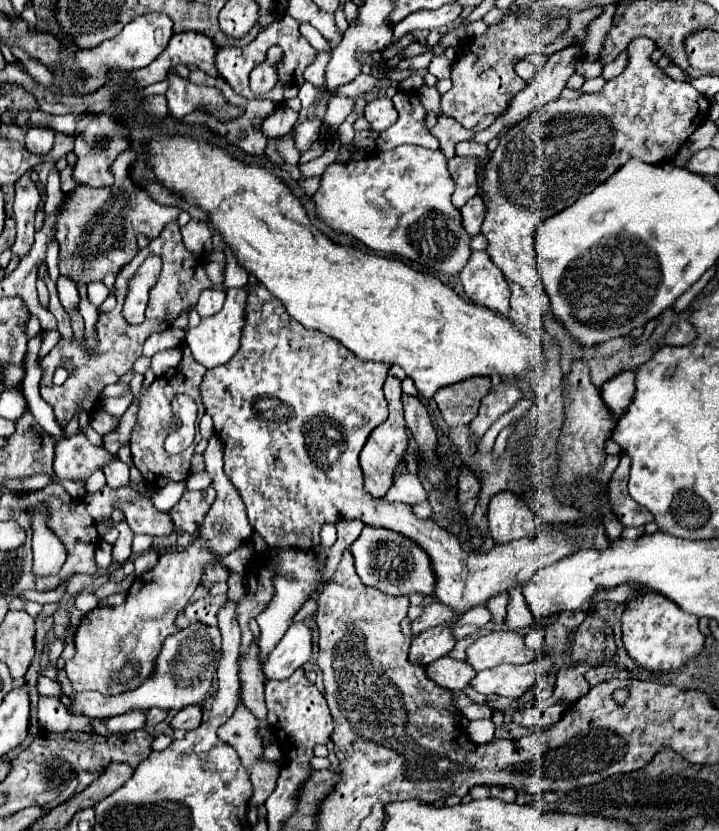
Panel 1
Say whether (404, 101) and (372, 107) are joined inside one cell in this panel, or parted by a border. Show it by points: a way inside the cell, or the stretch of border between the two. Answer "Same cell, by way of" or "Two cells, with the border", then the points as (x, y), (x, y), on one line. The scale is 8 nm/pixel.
Two cells, with the border (375, 136), (379, 135), (383, 130), (390, 128), (397, 121), (398, 112), (395, 110), (392, 98)

